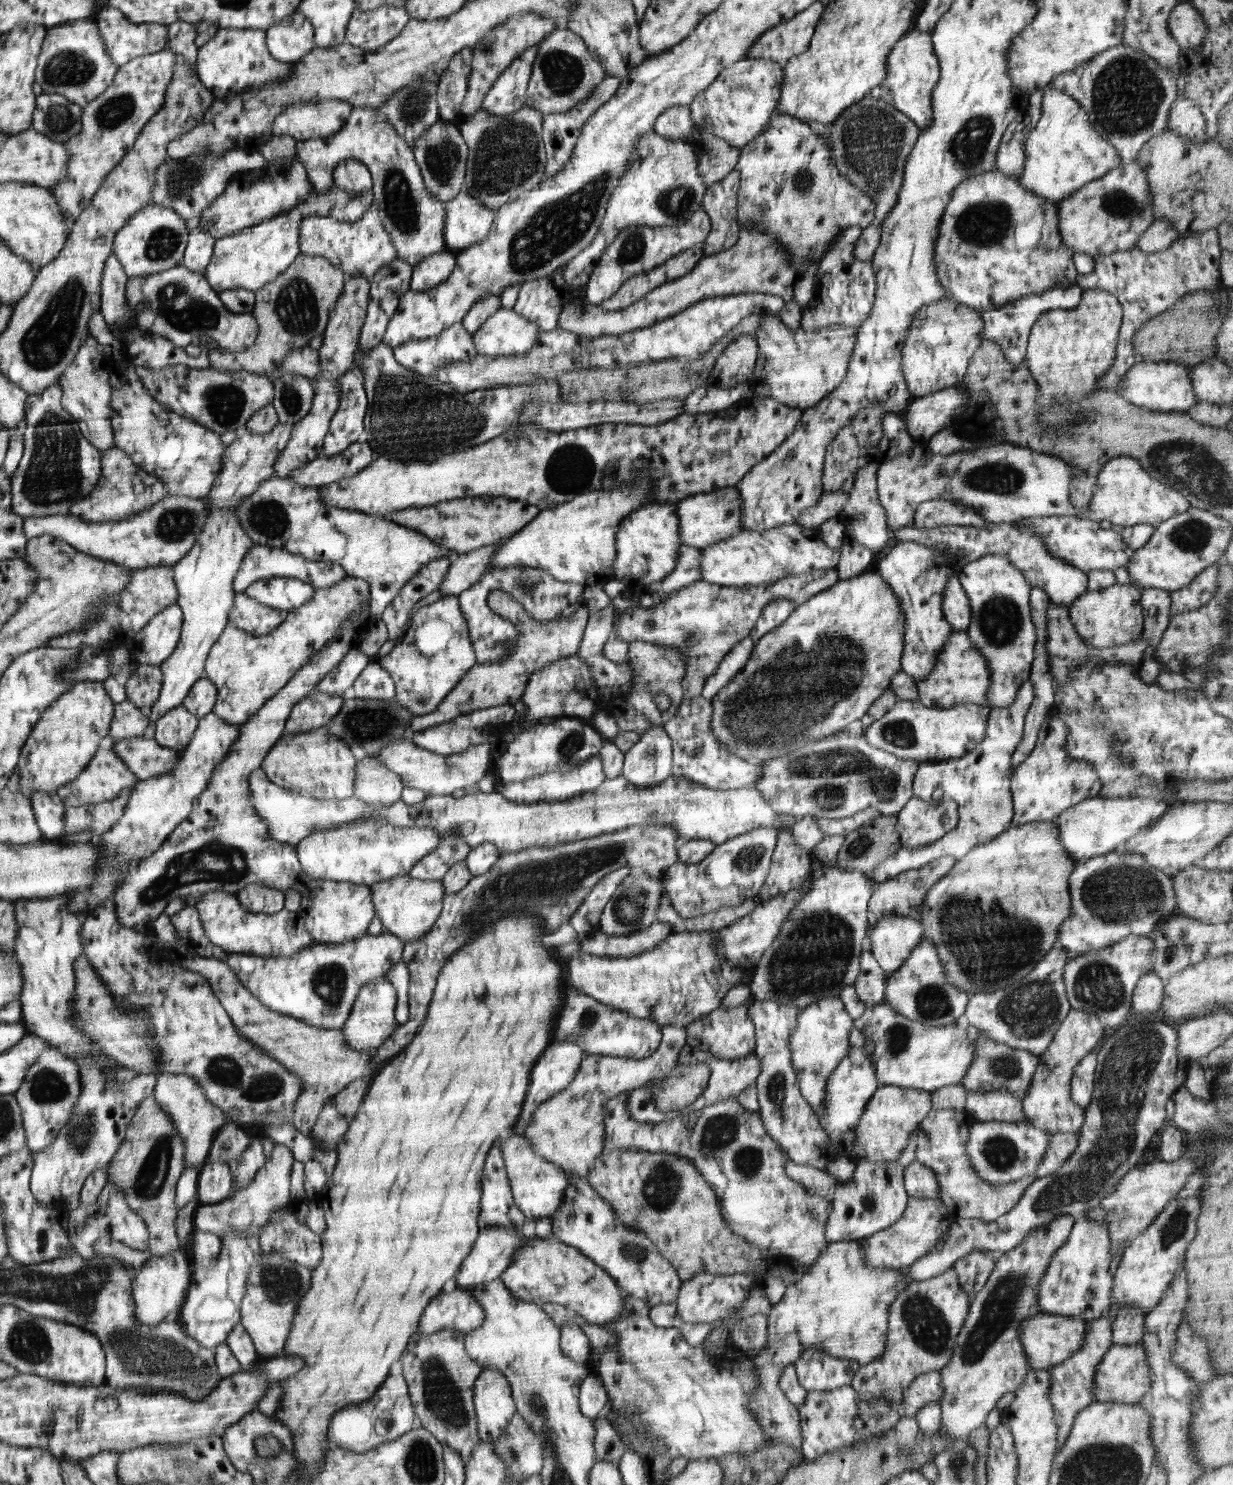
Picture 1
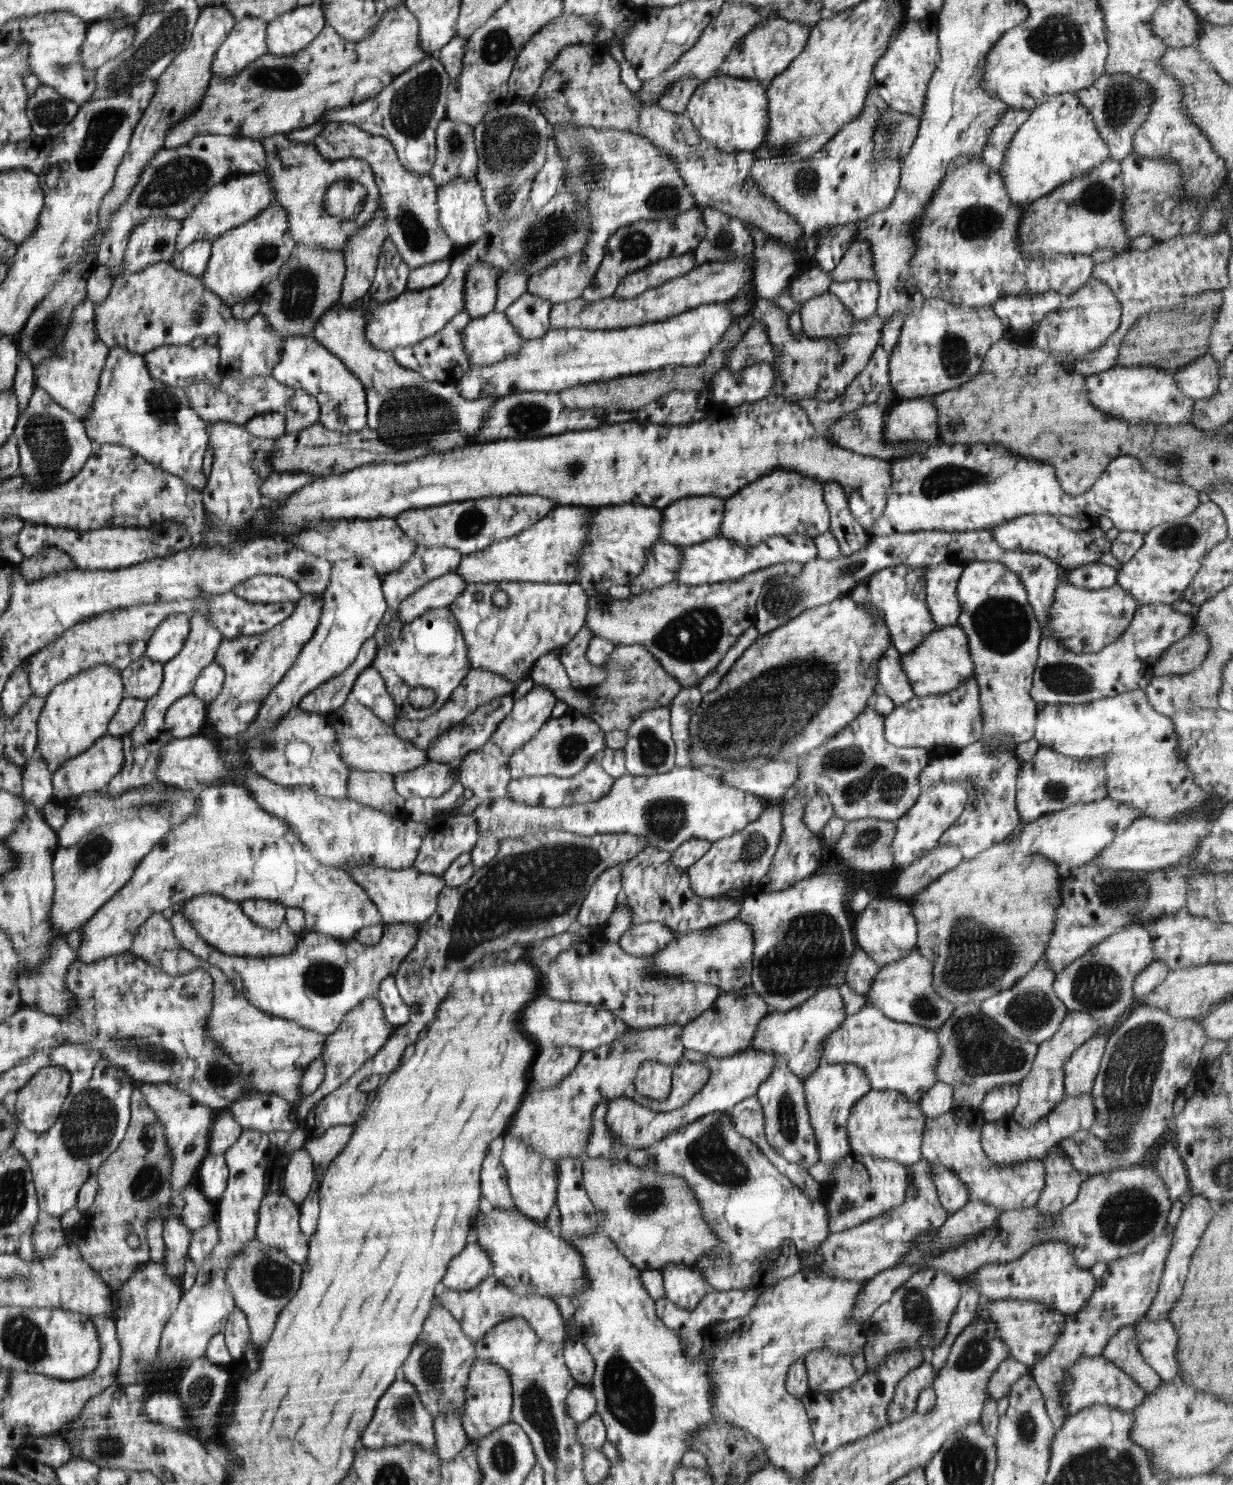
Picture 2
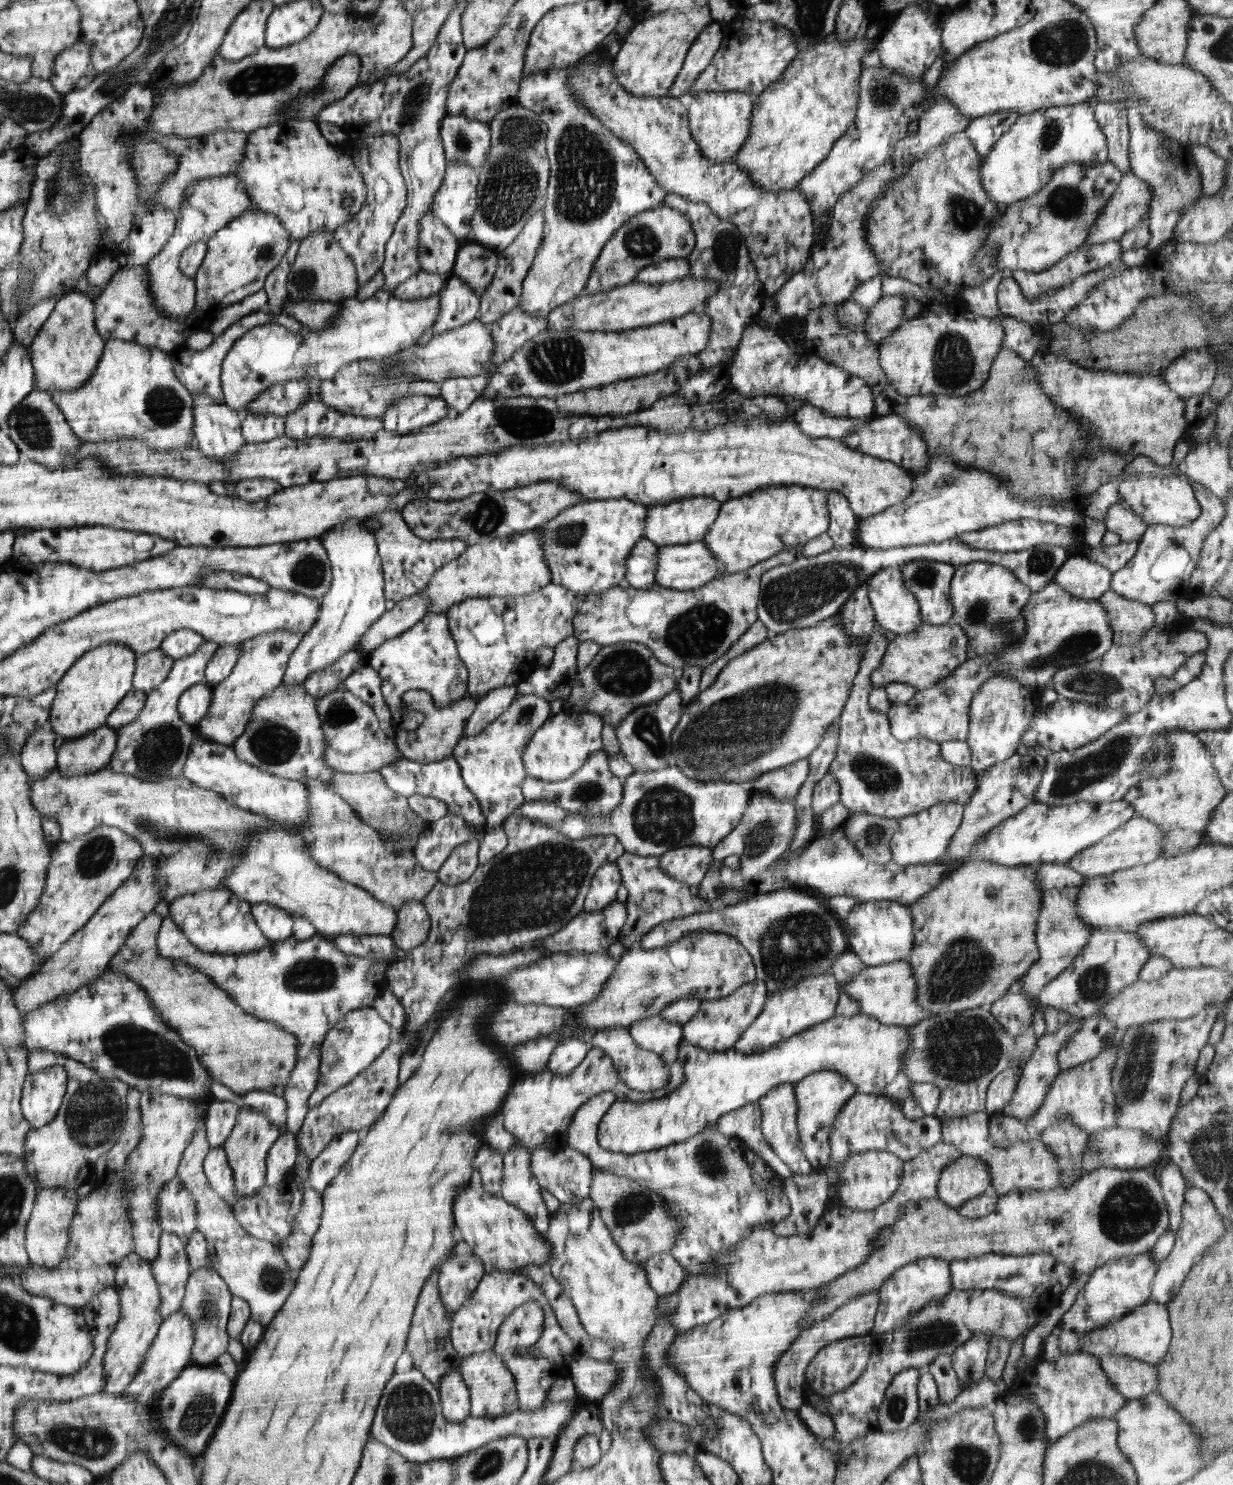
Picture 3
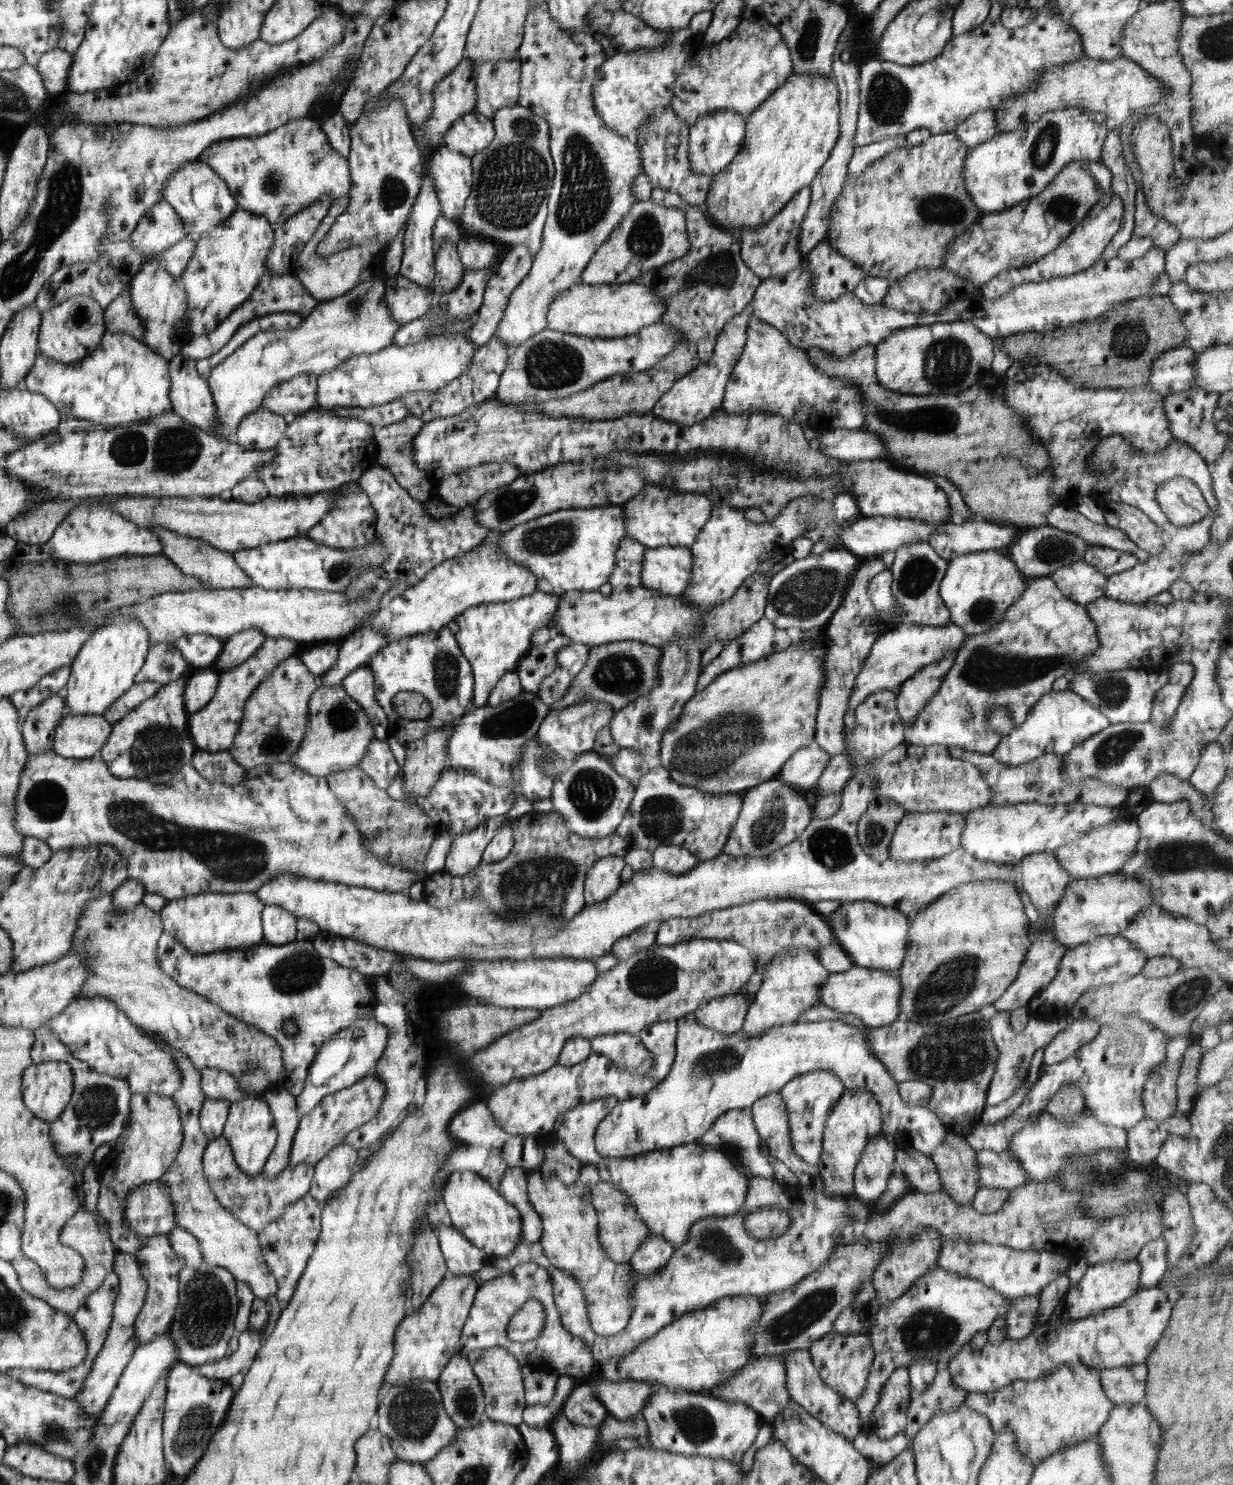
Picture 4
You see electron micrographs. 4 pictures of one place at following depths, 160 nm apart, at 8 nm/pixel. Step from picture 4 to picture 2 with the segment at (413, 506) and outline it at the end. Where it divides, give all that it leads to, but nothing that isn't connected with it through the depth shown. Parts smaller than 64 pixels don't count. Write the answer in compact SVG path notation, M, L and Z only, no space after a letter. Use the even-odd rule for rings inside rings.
M416 545L410 560L388 572L382 579L382 594L388 606L388 615L396 612L399 605L418 587L455 571L462 554L454 548L431 548Z

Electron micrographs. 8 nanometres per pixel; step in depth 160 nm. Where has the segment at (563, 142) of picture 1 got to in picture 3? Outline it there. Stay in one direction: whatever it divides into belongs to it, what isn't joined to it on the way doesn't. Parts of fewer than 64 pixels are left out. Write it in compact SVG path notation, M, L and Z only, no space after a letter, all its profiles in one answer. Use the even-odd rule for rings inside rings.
M537 209L525 222L525 226L521 227L518 236L513 240L512 244L506 246L503 250L496 250L497 266L495 268L493 278L487 289L483 290L481 297L478 298L478 316L483 324L489 325L501 318L503 313L514 308L519 301L521 286L527 271L531 267L531 262L535 257L535 252L540 246L543 235L543 209Z

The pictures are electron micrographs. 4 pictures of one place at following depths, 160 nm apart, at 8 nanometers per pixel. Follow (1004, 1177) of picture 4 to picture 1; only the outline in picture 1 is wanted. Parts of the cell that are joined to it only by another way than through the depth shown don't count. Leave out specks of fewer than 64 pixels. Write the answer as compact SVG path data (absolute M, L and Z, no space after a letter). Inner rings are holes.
M911 1161L902 1174L908 1199L939 1199L939 1185L934 1172L920 1162Z

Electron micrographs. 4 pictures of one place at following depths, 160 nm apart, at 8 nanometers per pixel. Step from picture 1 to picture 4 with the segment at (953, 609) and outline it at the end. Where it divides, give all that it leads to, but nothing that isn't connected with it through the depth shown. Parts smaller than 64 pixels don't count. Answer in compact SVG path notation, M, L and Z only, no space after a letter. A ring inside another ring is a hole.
M910 542L894 550L894 559L889 572L892 574L891 594L896 598L898 606L890 612L876 612L878 624L895 627L899 624L940 627L949 620L949 611L939 596L938 586L947 568L942 559L927 542Z

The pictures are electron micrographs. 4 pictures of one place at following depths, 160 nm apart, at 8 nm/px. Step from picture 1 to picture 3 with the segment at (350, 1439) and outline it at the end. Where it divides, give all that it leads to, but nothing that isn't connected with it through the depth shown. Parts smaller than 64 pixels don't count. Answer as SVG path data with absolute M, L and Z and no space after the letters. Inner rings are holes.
M403 1352L398 1357L393 1376L383 1389L369 1436L403 1455L413 1466L437 1459L455 1459L483 1446L483 1443L504 1436L555 1438L578 1408L577 1398L543 1405L533 1411L517 1410L492 1419L467 1417L461 1422L447 1422L440 1409L437 1388L426 1379L422 1371L412 1367L411 1357Z

